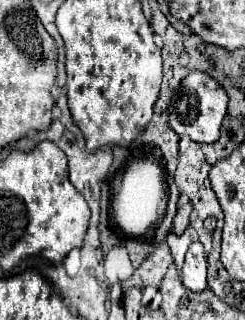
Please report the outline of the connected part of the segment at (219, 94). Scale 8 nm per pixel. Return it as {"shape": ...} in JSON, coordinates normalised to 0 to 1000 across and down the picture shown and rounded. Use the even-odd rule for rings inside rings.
{"shape":[[[776,225],[743,263],[702,288],[702,319],[694,319],[694,400],[727,425],[767,425],[792,444],[882,444],[898,425],[898,388],[922,363],[922,331],[931,331],[931,294],[898,269],[890,250],[833,225]]]}

